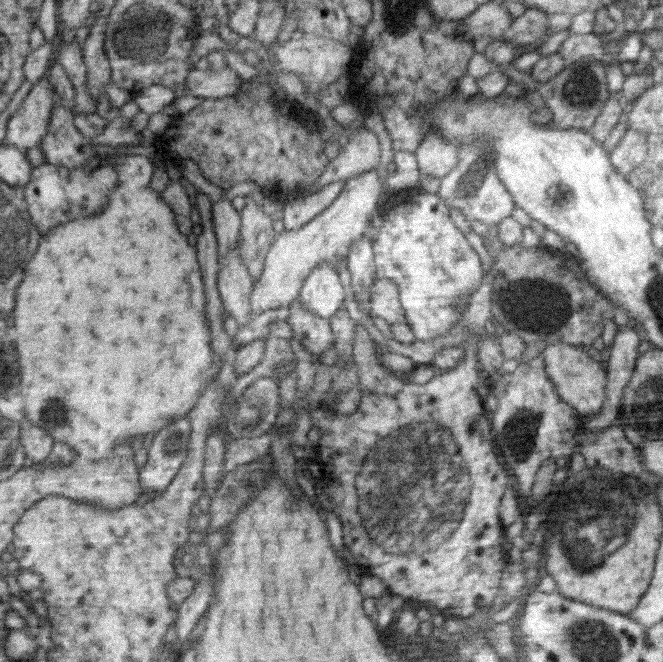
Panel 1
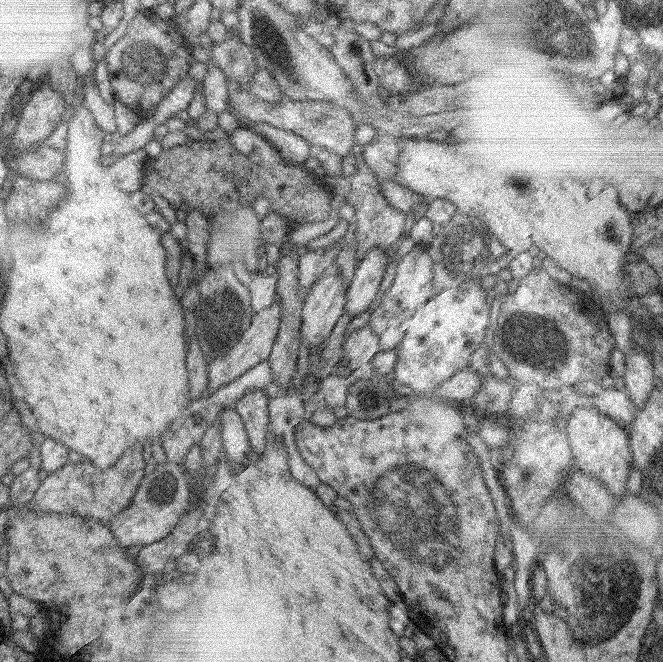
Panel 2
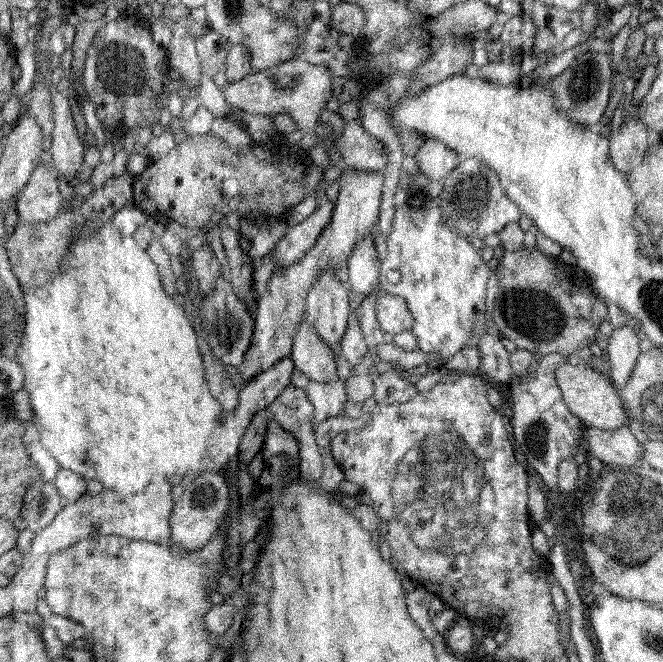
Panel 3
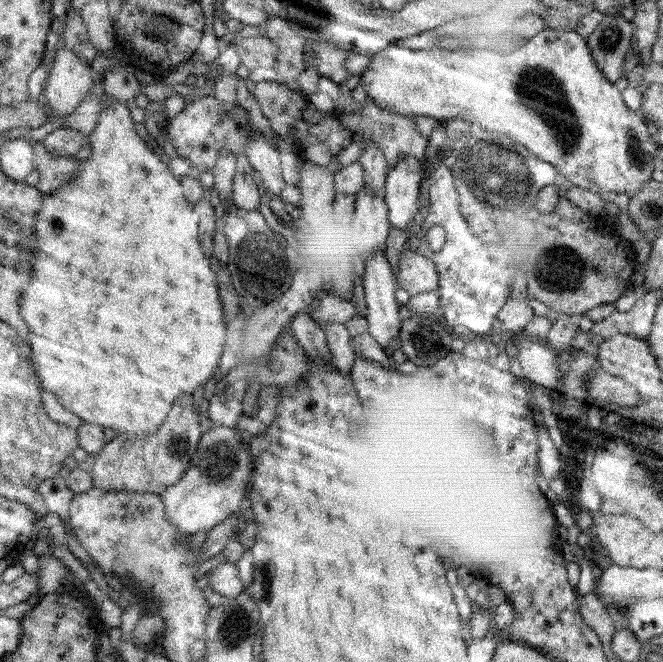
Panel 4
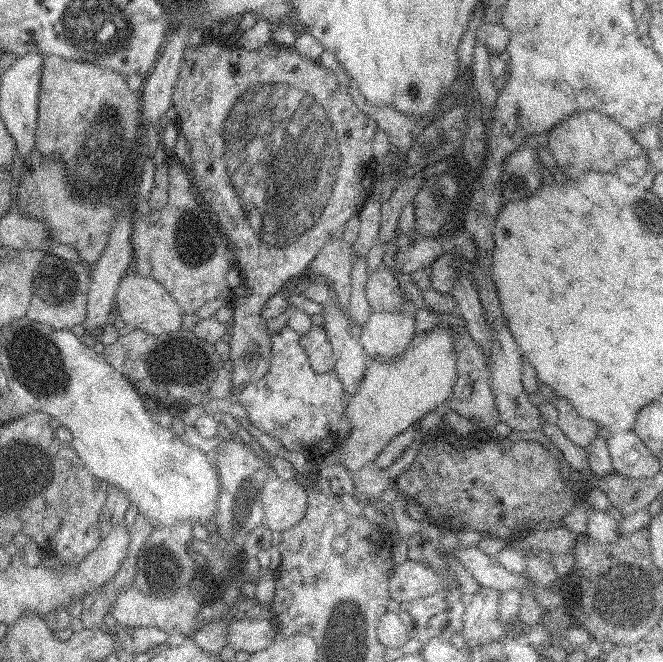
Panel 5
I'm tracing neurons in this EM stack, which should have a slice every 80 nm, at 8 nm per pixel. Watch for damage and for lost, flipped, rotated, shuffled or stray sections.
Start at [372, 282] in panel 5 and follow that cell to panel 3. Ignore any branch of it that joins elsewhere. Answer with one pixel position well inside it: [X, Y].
[316, 359]

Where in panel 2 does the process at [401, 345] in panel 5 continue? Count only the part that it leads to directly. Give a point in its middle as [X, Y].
[325, 306]

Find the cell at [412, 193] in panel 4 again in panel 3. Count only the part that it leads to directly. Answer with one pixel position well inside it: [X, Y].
[364, 273]

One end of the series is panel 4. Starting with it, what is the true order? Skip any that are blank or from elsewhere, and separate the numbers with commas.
4, 2, 3, 1, 5

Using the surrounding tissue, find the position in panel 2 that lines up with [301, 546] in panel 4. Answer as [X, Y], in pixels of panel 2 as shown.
[244, 569]

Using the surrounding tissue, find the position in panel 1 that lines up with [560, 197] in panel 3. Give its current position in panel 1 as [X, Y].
[560, 192]

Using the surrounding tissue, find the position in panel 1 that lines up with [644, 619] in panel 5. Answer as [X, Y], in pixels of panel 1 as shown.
[125, 10]

